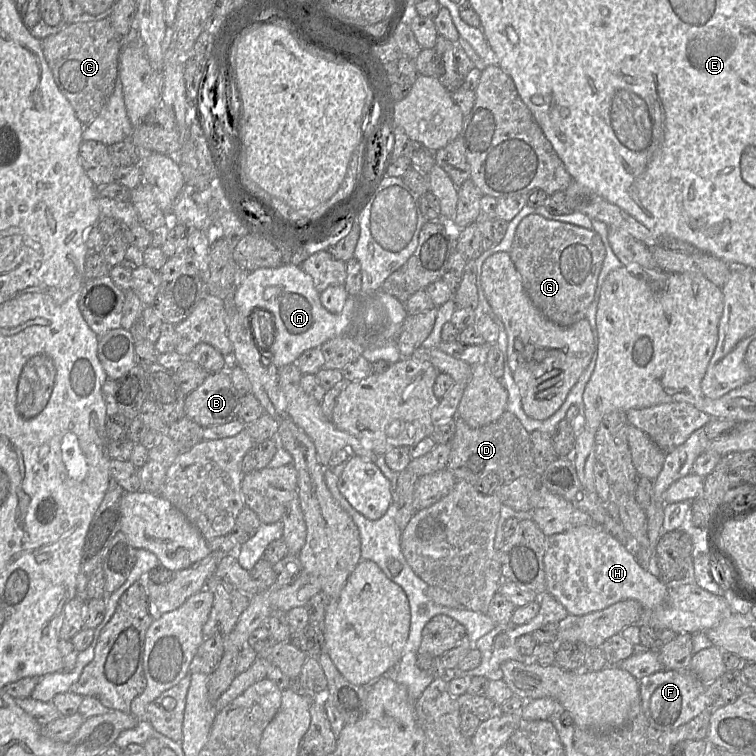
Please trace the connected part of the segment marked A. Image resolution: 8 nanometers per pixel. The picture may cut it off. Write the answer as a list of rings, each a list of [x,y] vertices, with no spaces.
[[[283,264],[276,268],[261,268],[248,274],[243,274],[235,288],[233,302],[239,312],[253,324],[253,328],[256,326],[257,318],[269,318],[268,323],[266,320],[266,326],[264,327],[266,332],[260,336],[263,339],[264,350],[268,352],[271,362],[277,368],[295,364],[303,352],[312,348],[320,348],[321,345],[334,337],[352,337],[352,333],[360,329],[369,329],[368,326],[383,326],[385,338],[394,339],[396,344],[397,335],[408,315],[404,307],[405,302],[399,301],[381,289],[372,293],[361,293],[355,296],[348,295],[343,309],[339,313],[331,313],[321,304],[320,293],[316,290],[311,276],[301,266],[292,264]]]

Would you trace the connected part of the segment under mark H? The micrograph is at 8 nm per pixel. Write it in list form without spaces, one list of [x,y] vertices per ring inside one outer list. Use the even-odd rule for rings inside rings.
[[[582,525],[546,538],[544,570],[547,592],[569,614],[583,616],[625,600],[636,600],[644,610],[662,605],[668,585],[643,568],[631,550],[600,525]]]

